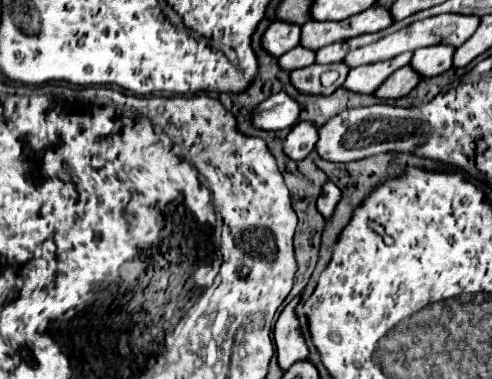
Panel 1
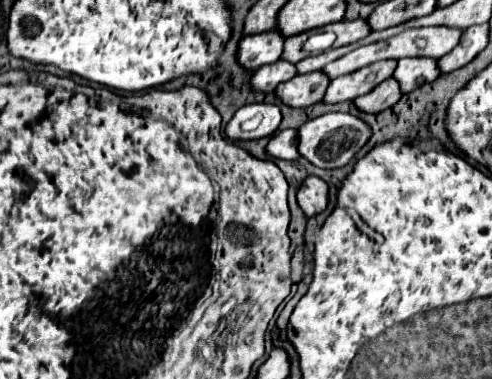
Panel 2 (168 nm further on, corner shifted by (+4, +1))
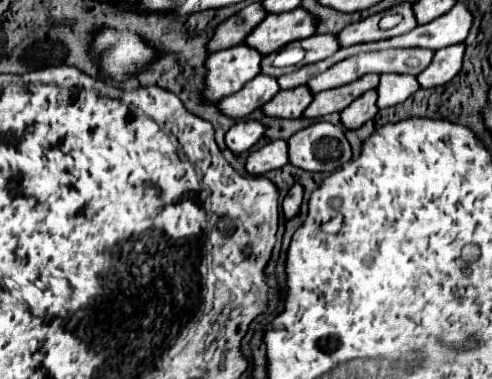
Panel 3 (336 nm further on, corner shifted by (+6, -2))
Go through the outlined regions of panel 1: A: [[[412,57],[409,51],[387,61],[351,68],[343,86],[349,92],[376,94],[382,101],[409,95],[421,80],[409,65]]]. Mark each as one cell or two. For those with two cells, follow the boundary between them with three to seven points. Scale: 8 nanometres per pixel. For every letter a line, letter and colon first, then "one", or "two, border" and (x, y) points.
A: two, border (408, 65), (406, 64), (398, 68), (375, 93)

